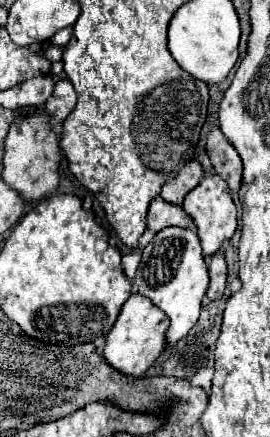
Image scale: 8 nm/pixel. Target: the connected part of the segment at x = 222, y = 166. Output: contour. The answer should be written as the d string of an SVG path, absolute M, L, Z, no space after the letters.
M213 128L207 136L207 154L209 154L209 160L215 168L215 172L229 184L231 188L231 196L235 200L235 204L239 206L239 198L237 198L237 192L239 192L239 178L241 178L241 170L243 170L243 164L241 164L241 158L237 154L237 150L233 148L233 144L223 136L223 132L219 128Z

